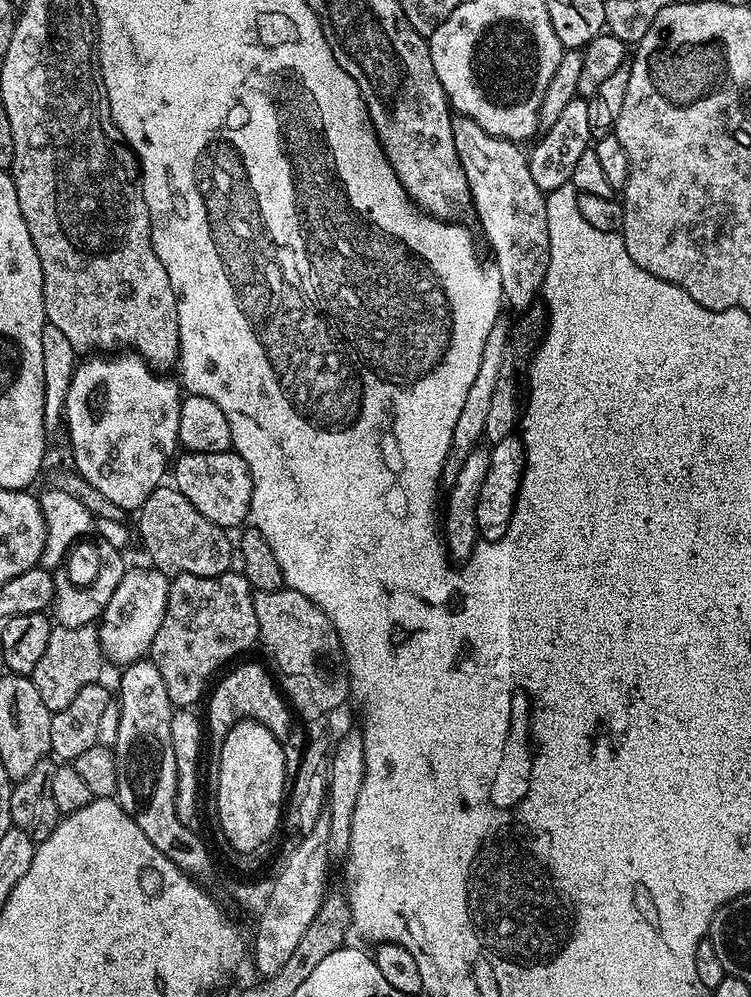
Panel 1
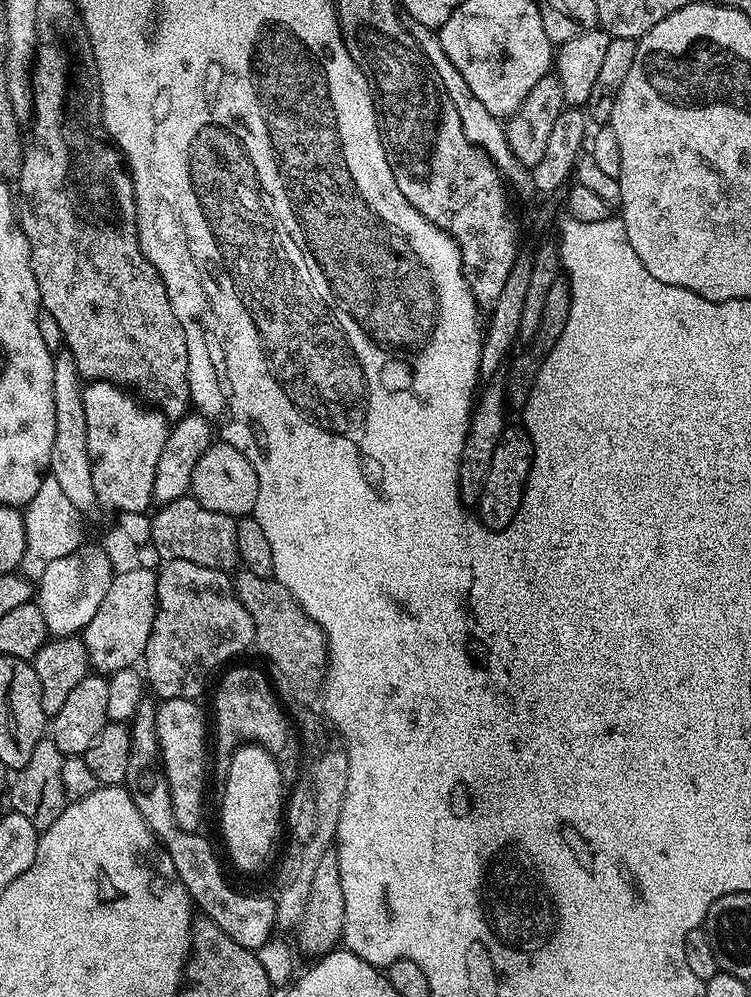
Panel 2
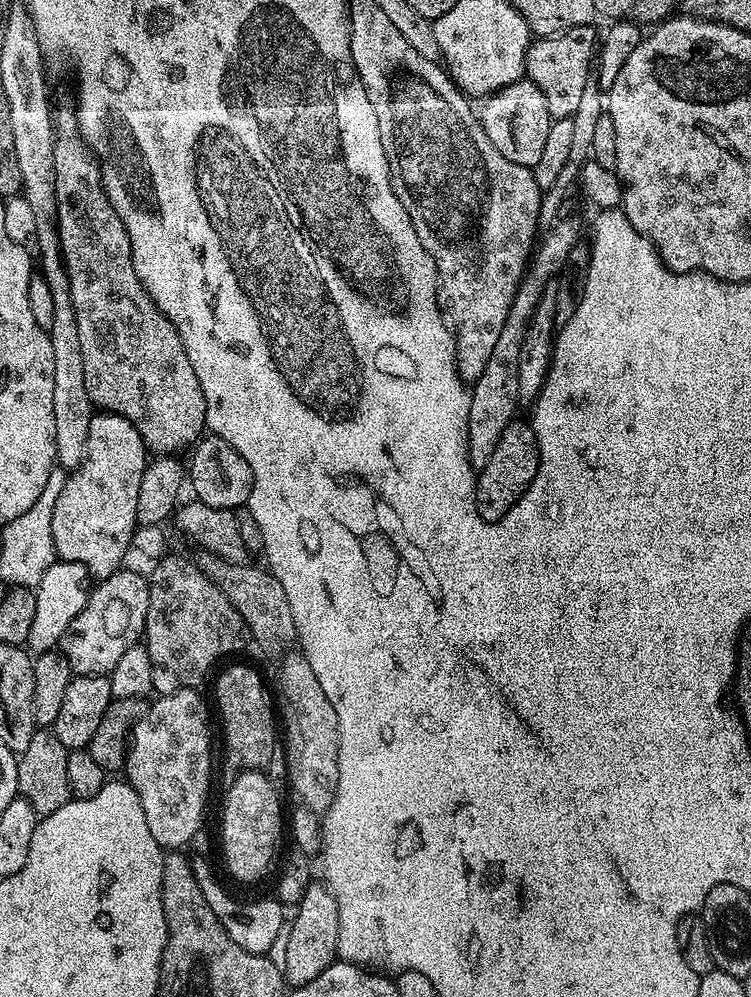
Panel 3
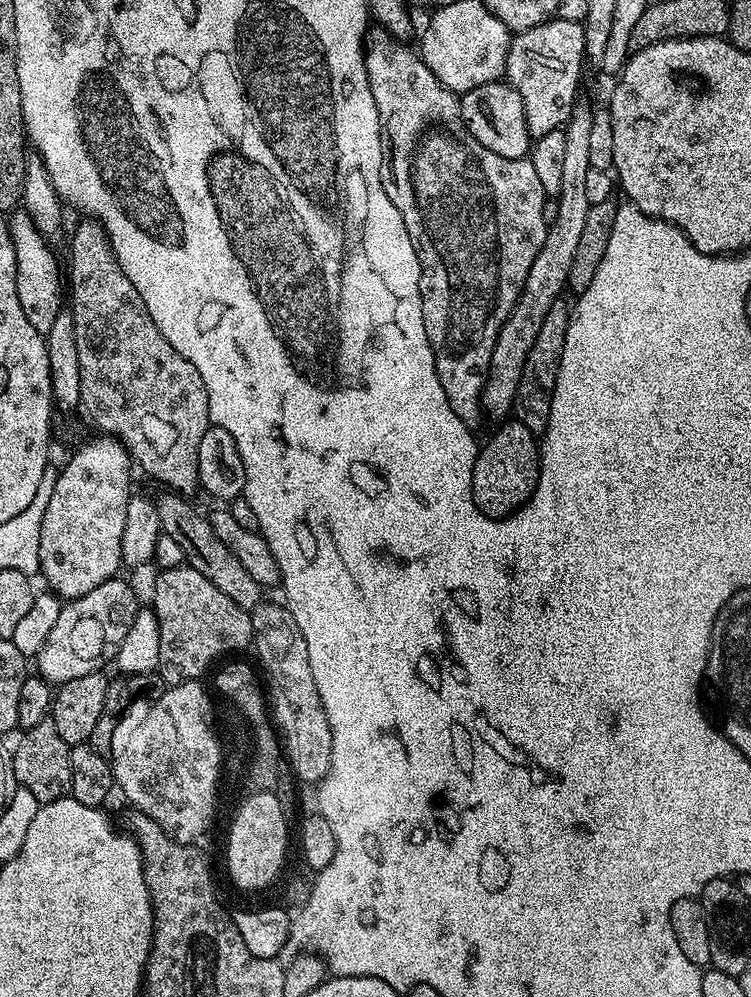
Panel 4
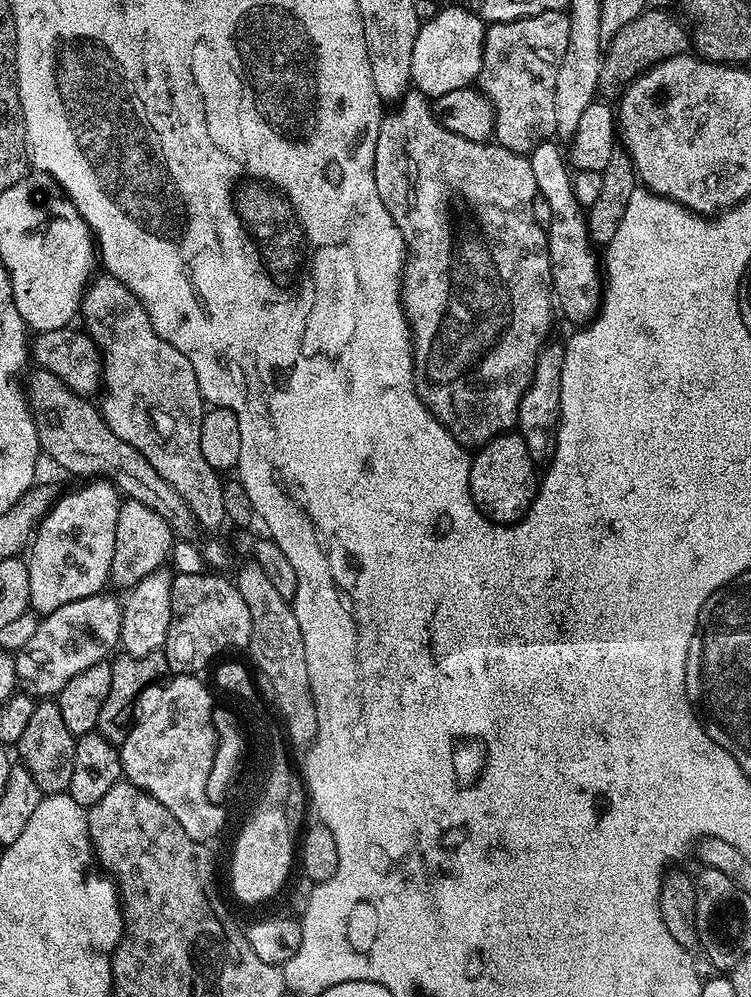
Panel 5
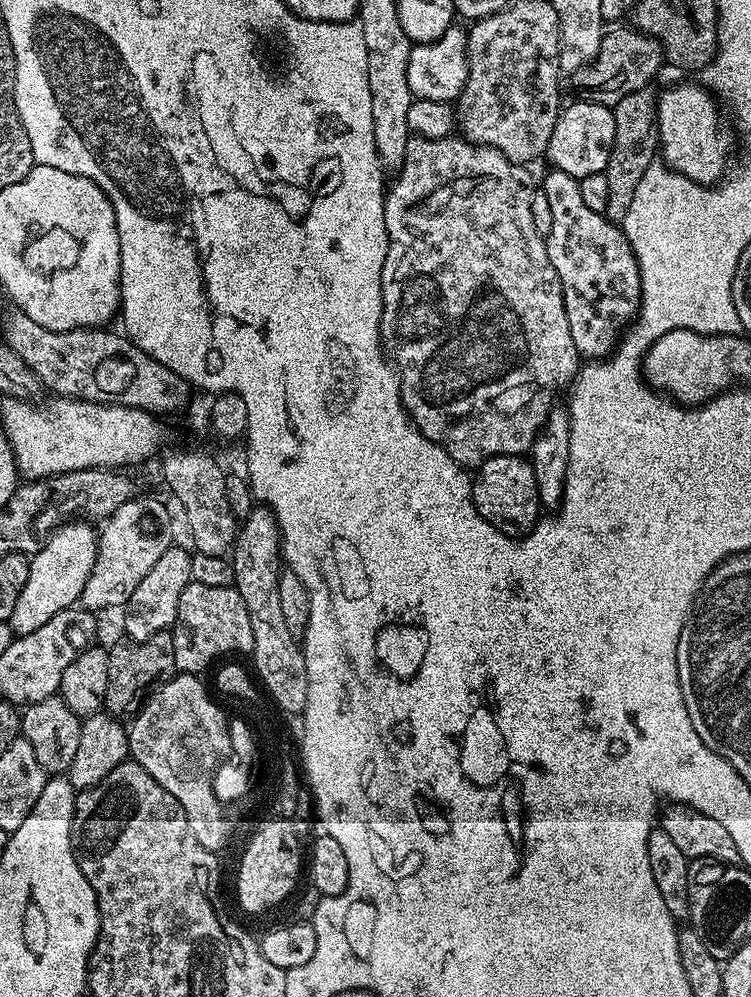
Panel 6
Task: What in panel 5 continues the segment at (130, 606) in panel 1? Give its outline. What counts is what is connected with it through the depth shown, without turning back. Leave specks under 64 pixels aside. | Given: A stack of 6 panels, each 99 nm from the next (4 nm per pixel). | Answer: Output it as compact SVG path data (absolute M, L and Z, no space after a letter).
M101 594L90 598L78 598L78 602L66 602L66 606L58 606L58 610L54 610L39 621L30 642L22 646L14 656L19 687L29 696L33 698L59 697L66 682L70 682L74 674L82 674L82 670L90 670L90 666L105 663L117 651L120 643L122 604L119 599L115 600L114 597L108 595Z

